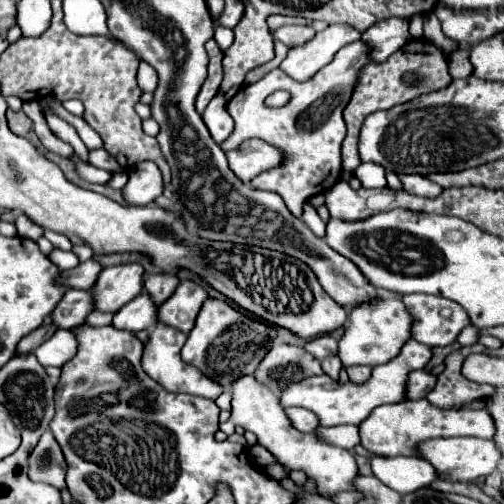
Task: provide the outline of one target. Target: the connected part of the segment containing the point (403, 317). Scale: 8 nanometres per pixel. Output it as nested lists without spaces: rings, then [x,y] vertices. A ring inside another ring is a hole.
[[[377,299],[373,305],[361,305],[361,309],[351,309],[351,325],[345,329],[345,335],[339,341],[339,357],[343,369],[351,365],[381,365],[391,361],[401,349],[401,343],[409,339],[409,313],[401,305],[401,299]]]

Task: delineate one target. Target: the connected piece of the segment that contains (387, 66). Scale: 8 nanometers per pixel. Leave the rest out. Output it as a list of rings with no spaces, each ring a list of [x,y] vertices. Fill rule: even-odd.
[[[413,39],[409,41],[403,49],[399,49],[397,53],[393,53],[385,63],[367,63],[359,75],[357,75],[357,83],[351,95],[349,105],[343,111],[343,119],[347,123],[347,137],[343,140],[341,147],[342,169],[353,173],[353,171],[361,164],[358,153],[359,131],[363,125],[363,119],[375,111],[381,109],[391,109],[395,105],[407,103],[413,97],[421,95],[421,93],[429,93],[429,91],[437,91],[445,85],[451,83],[451,75],[447,71],[447,57],[443,51],[439,51],[431,41],[425,43],[425,39]],[[415,71],[417,73],[417,83],[415,85],[407,85],[403,81],[403,77]]]

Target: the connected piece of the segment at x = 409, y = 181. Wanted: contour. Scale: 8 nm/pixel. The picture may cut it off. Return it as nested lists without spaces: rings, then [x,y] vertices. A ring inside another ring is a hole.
[[[399,175],[401,185],[407,193],[411,195],[419,195],[419,197],[439,197],[441,195],[441,185],[437,183],[429,183],[423,175]]]

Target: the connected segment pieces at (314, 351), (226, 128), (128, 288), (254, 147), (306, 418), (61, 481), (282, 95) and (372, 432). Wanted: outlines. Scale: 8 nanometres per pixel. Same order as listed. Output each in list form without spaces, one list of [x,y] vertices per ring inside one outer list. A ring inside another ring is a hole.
[[[325,335],[325,337],[317,337],[313,341],[309,341],[305,345],[305,349],[319,361],[323,361],[325,357],[331,357],[331,355],[337,355],[337,341],[331,337],[331,335]]]
[[[217,93],[217,97],[213,97],[213,101],[207,105],[205,113],[203,113],[203,121],[211,133],[211,137],[215,139],[215,143],[225,141],[231,133],[233,133],[233,119],[225,109],[225,97],[223,93]]]
[[[137,263],[103,269],[91,289],[93,309],[101,313],[117,313],[141,293],[141,275],[143,267]]]
[[[247,141],[239,149],[227,153],[229,169],[235,171],[235,175],[249,183],[257,173],[271,169],[271,165],[281,163],[281,151],[273,149],[271,145],[265,145],[265,141]]]
[[[289,407],[289,409],[285,409],[285,413],[287,413],[289,419],[293,419],[293,427],[297,427],[305,433],[313,433],[319,427],[319,417],[309,409]]]
[[[45,431],[29,455],[29,479],[65,489],[65,457],[51,431]]]
[[[279,90],[268,96],[265,100],[265,104],[268,107],[277,108],[285,105],[289,99],[290,95],[288,92]]]
[[[427,399],[419,401],[401,401],[395,405],[381,405],[371,411],[371,415],[359,425],[361,433],[361,445],[367,451],[373,451],[383,457],[395,457],[395,455],[413,455],[413,445],[423,439],[433,437],[455,437],[455,435],[473,435],[481,439],[493,439],[495,437],[495,421],[487,413],[487,409],[439,409],[431,405]]]

